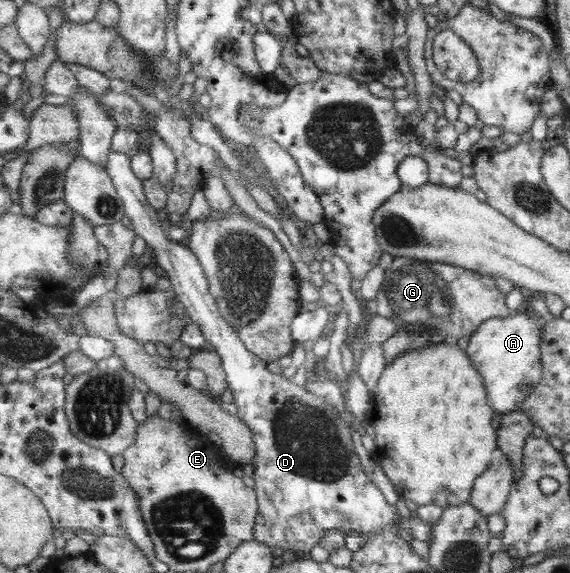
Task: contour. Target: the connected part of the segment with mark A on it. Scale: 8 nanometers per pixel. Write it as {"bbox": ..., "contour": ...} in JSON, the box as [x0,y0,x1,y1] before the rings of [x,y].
{"bbox":[464,311,542,414],"contour":[[[525,311],[523,313],[510,312],[504,317],[482,321],[470,334],[464,352],[482,379],[488,405],[494,412],[506,414],[512,410],[518,410],[522,401],[530,395],[532,387],[540,382],[540,333],[542,333],[542,323],[538,322],[534,314]]]}

